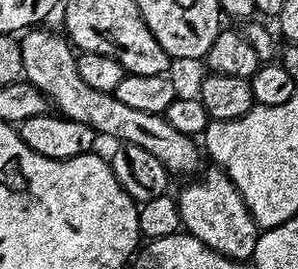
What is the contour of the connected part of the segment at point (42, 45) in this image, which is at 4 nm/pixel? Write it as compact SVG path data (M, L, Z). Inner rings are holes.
M44 27L29 28L19 38L22 47L23 80L45 93L49 102L55 108L56 105L60 108L57 110L63 116L78 123L86 123L97 135L104 136L105 133L106 136L113 137L116 143L136 144L145 148L165 166L169 174L192 173L199 167L202 149L197 138L182 135L182 131L178 131L178 127L170 127L168 120L161 114L126 107L126 103L119 101L115 93L90 87L90 83L86 83L86 79L78 75L77 54L67 36L40 28Z

